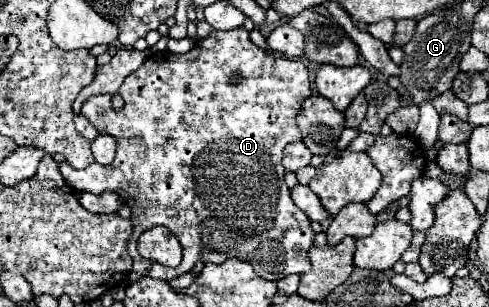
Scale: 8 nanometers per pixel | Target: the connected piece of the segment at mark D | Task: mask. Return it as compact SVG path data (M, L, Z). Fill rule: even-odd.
M245 28L213 30L213 34L203 40L187 54L173 54L169 50L151 54L123 80L119 94L125 106L121 110L111 108L111 94L87 98L81 106L81 114L89 118L97 132L111 134L117 140L115 160L109 166L91 164L83 170L61 164L59 172L73 190L91 194L113 190L131 208L133 238L127 250L133 256L133 280L141 276L171 280L187 274L197 262L223 264L227 258L239 258L251 264L261 278L271 282L279 282L289 274L305 274L311 270L307 252L313 246L315 232L311 230L311 220L301 214L291 200L291 192L283 180L285 168L281 156L289 142L301 140L295 116L303 100L311 96L309 72L301 60L273 56L257 48ZM235 74L241 76L241 84L237 86L229 84L229 78ZM153 226L167 226L179 238L183 262L177 268L161 266L139 254L137 240Z

